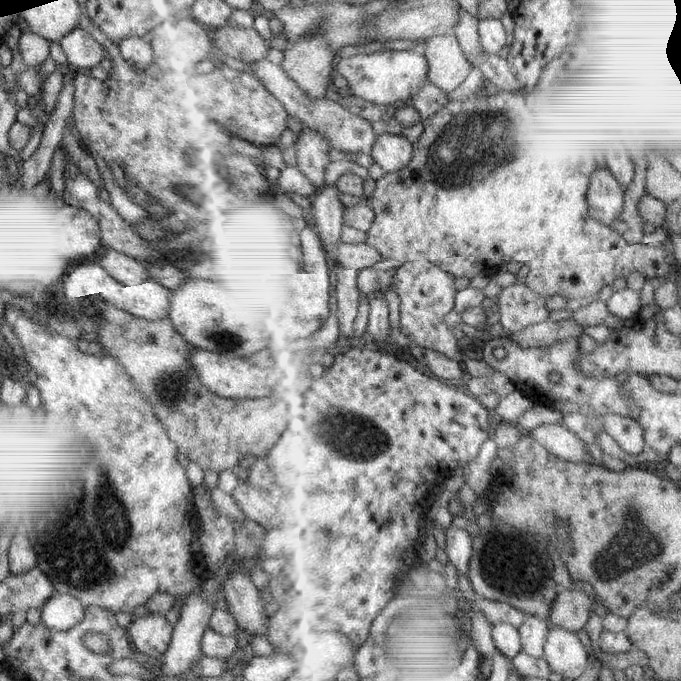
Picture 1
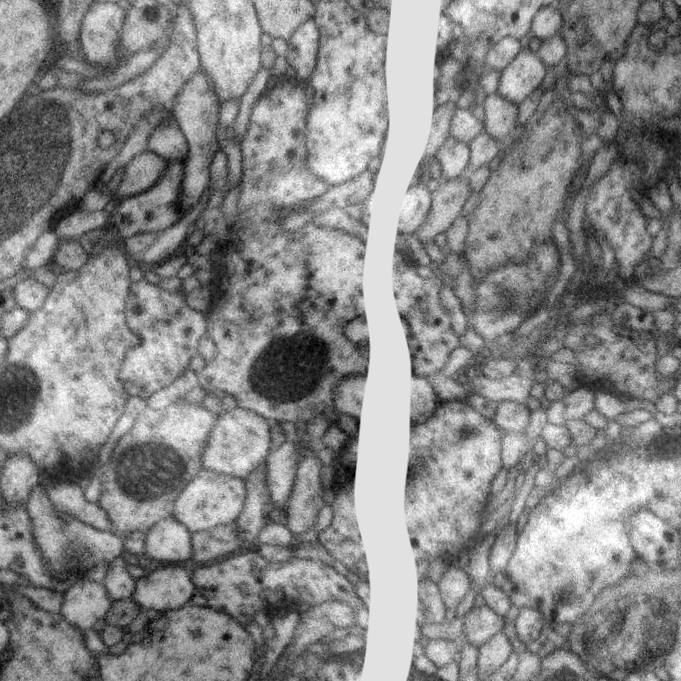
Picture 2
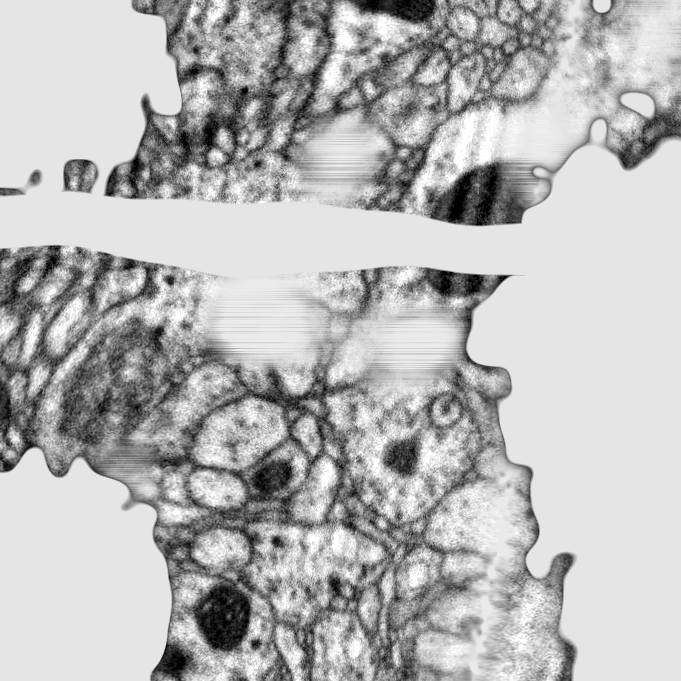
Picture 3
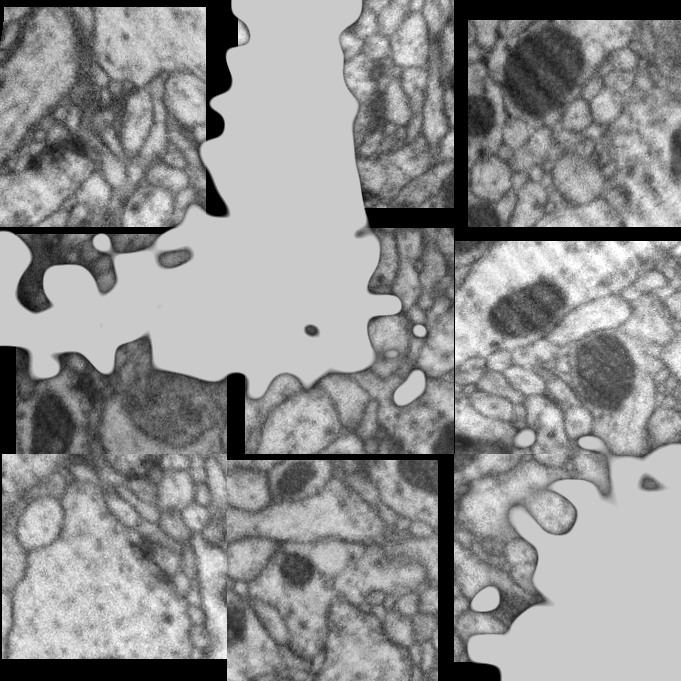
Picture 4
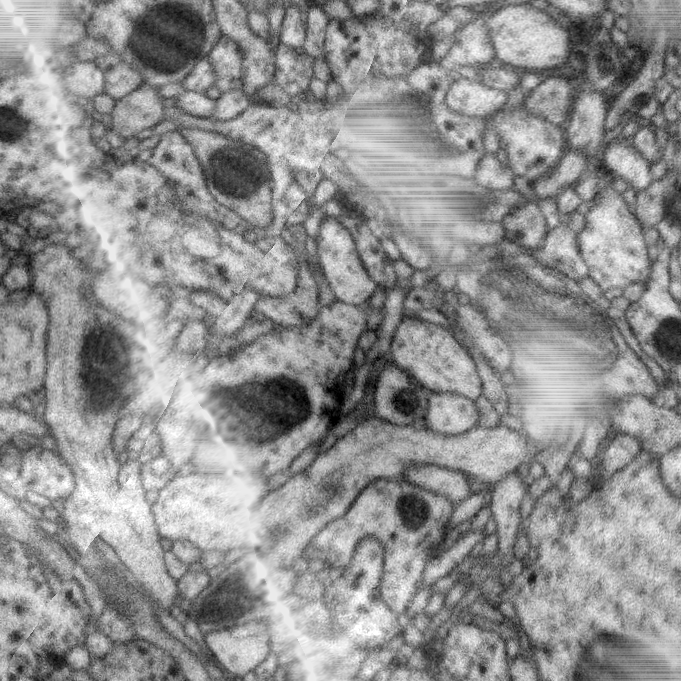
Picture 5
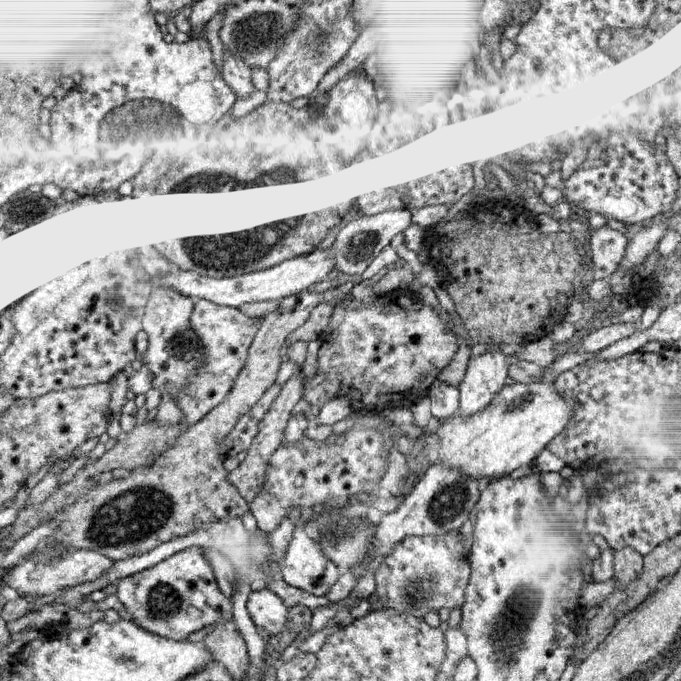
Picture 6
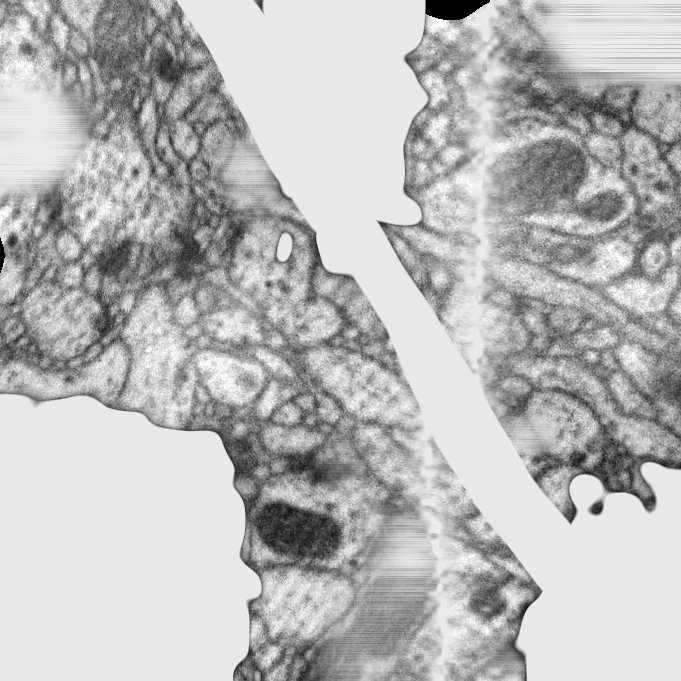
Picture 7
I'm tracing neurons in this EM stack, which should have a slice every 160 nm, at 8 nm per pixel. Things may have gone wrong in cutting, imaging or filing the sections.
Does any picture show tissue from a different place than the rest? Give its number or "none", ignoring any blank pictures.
6

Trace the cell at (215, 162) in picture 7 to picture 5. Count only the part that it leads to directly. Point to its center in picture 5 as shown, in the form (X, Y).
(123, 80)

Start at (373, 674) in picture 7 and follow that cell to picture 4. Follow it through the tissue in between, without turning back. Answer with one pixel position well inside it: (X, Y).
(333, 512)

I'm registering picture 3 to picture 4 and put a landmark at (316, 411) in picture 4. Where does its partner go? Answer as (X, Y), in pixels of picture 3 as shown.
(252, 410)

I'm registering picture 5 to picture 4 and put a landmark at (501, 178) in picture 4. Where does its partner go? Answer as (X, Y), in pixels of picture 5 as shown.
(208, 121)

